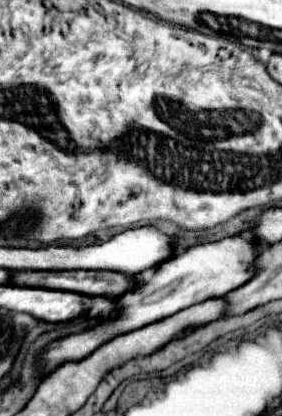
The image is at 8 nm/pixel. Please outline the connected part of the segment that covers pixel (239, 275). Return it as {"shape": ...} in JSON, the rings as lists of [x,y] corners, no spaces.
{"shape":[[[238,234],[238,236],[222,238],[218,242],[192,246],[180,252],[176,258],[164,262],[160,270],[154,270],[150,276],[146,276],[144,286],[140,286],[136,294],[126,294],[124,298],[120,298],[120,302],[124,302],[124,314],[120,314],[120,318],[108,318],[108,322],[100,322],[100,326],[96,326],[94,330],[72,334],[54,342],[40,356],[38,368],[50,374],[56,366],[62,366],[64,362],[88,356],[92,350],[96,350],[96,346],[100,346],[100,342],[108,342],[108,338],[114,338],[116,334],[138,330],[140,326],[148,326],[148,322],[156,322],[156,318],[176,314],[176,310],[184,310],[208,298],[220,298],[240,288],[242,284],[246,284],[256,276],[256,258],[260,250],[262,246],[252,236]]]}

